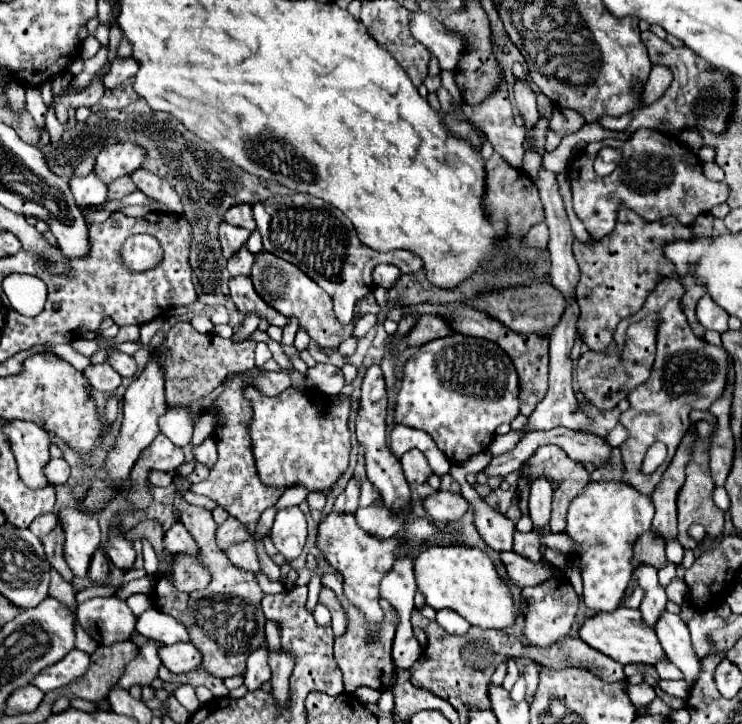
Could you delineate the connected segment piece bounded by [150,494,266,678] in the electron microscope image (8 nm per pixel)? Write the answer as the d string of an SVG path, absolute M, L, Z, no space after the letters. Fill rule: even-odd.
M176 494L174 498L174 508L180 514L180 520L184 522L186 530L194 536L196 544L200 546L200 552L196 554L198 562L210 572L212 580L208 588L196 590L196 592L176 592L172 588L172 572L168 572L156 580L154 590L150 592L150 600L154 606L176 618L180 624L188 628L190 640L202 650L204 660L202 668L210 672L212 676L218 678L230 678L236 674L244 674L246 668L246 658L250 656L252 650L256 650L260 644L264 644L264 624L266 618L260 608L260 600L264 592L260 590L256 578L252 572L236 568L224 552L218 550L216 546L216 522L212 518L212 512L188 504L182 494Z

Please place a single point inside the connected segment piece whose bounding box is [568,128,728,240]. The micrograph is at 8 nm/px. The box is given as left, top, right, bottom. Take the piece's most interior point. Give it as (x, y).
(657, 177)

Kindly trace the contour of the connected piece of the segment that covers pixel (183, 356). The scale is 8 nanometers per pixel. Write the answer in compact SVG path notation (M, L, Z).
M178 322L176 326L172 326L168 338L160 344L160 350L164 354L162 364L168 406L188 408L188 414L196 424L198 418L204 414L204 408L200 408L200 400L204 400L204 396L208 396L228 374L234 374L236 370L250 370L250 366L254 366L254 348L254 342L234 342L224 340L216 334L200 334L186 322Z

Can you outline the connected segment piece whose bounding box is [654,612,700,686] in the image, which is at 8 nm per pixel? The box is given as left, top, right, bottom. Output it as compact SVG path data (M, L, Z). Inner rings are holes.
M664 612L654 626L656 636L668 656L668 660L680 668L684 680L692 686L700 676L700 658L692 652L692 640L688 626L678 614Z

